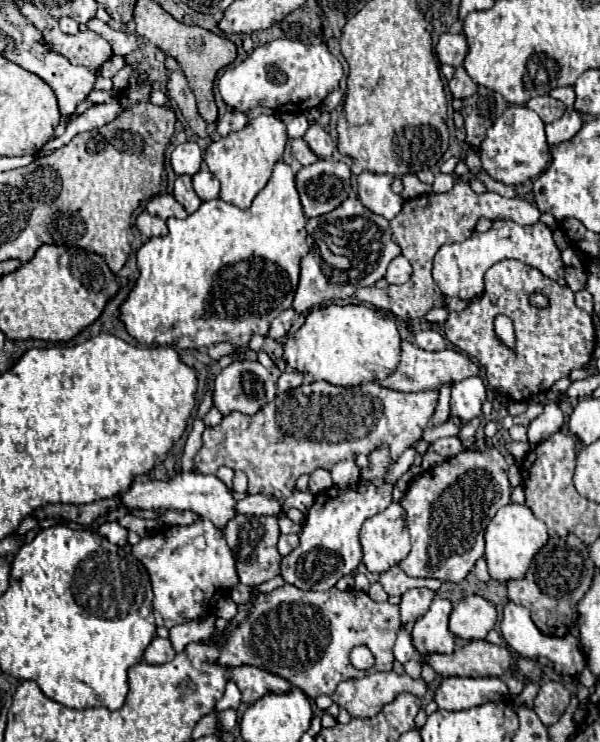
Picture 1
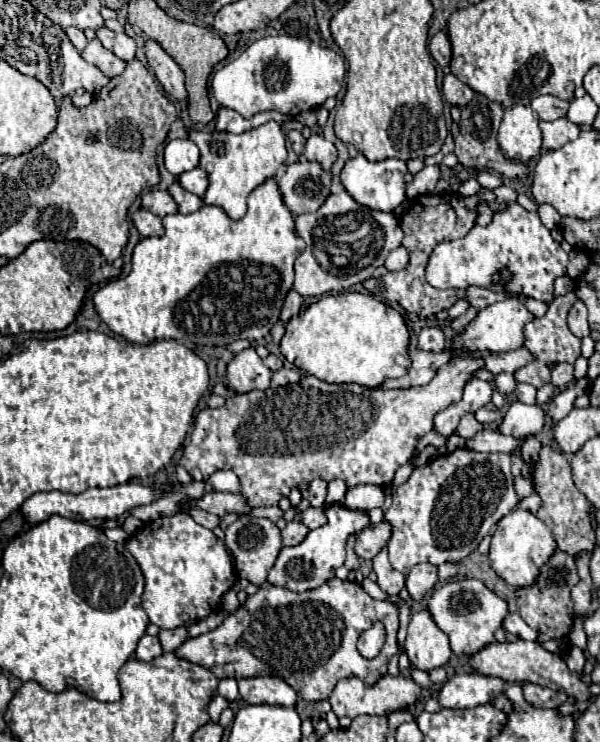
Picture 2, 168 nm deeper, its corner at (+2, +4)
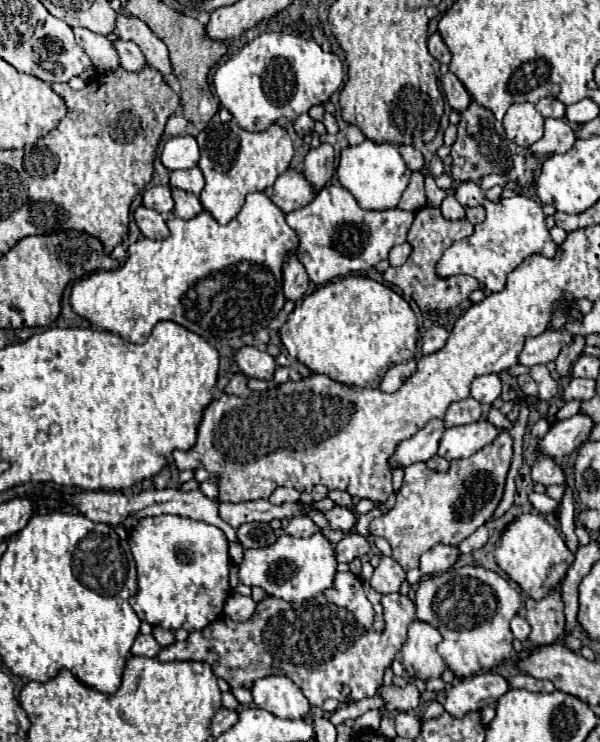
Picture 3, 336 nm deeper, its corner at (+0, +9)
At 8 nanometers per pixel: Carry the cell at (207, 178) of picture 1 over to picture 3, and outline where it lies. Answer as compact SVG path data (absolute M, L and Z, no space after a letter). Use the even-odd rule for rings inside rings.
M198 167L182 169L182 171L172 171L170 173L170 187L184 189L184 191L190 191L194 195L200 195L200 191L204 189L202 171Z

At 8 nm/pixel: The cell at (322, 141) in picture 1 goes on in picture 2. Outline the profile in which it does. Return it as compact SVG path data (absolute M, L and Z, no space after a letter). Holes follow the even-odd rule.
M312 132L310 138L306 140L304 156L306 156L308 160L320 162L324 170L330 170L332 164L336 162L336 146L334 146L330 140L326 140L322 134Z

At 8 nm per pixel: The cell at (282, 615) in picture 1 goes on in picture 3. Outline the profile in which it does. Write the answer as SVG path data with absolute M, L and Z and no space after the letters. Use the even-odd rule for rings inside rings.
M346 571L336 573L334 585L326 589L320 597L304 601L304 603L288 603L276 597L264 597L262 603L258 603L254 615L246 623L236 623L232 619L218 619L210 623L202 631L192 631L186 641L172 643L170 647L162 647L158 653L158 661L204 661L210 663L214 673L228 681L228 685L234 687L246 687L250 689L254 685L254 679L262 679L266 675L286 675L290 677L300 691L306 695L310 705L322 707L322 701L332 697L338 701L358 701L364 697L374 697L382 685L384 671L392 665L396 653L406 643L408 625L414 621L414 603L402 595L402 593L390 593L382 597L384 607L384 629L378 633L374 631L374 607L368 601L360 579ZM342 685L350 685L352 693L348 697L342 695Z

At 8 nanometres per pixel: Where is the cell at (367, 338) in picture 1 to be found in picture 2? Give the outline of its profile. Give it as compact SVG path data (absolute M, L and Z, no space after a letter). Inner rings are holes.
M342 292L336 296L322 298L304 308L296 318L286 324L286 334L280 342L280 352L296 368L334 384L360 384L366 388L378 388L386 378L400 378L410 366L408 358L408 328L404 318L388 304L376 300L370 294Z

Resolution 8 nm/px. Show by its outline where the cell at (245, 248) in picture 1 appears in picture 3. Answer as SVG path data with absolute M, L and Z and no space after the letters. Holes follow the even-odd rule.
M250 193L240 213L228 225L218 225L208 211L202 211L190 221L174 217L168 221L168 227L170 235L162 241L144 237L130 245L130 257L120 269L90 273L86 279L76 281L70 289L72 311L130 343L142 343L142 337L150 337L152 327L166 319L216 341L266 329L286 301L282 295L284 253L298 249L298 237L288 227L284 213L264 193Z

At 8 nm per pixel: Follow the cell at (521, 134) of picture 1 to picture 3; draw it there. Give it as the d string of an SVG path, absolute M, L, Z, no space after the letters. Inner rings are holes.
M514 103L504 115L506 137L522 147L530 147L542 137L544 117L532 103Z

